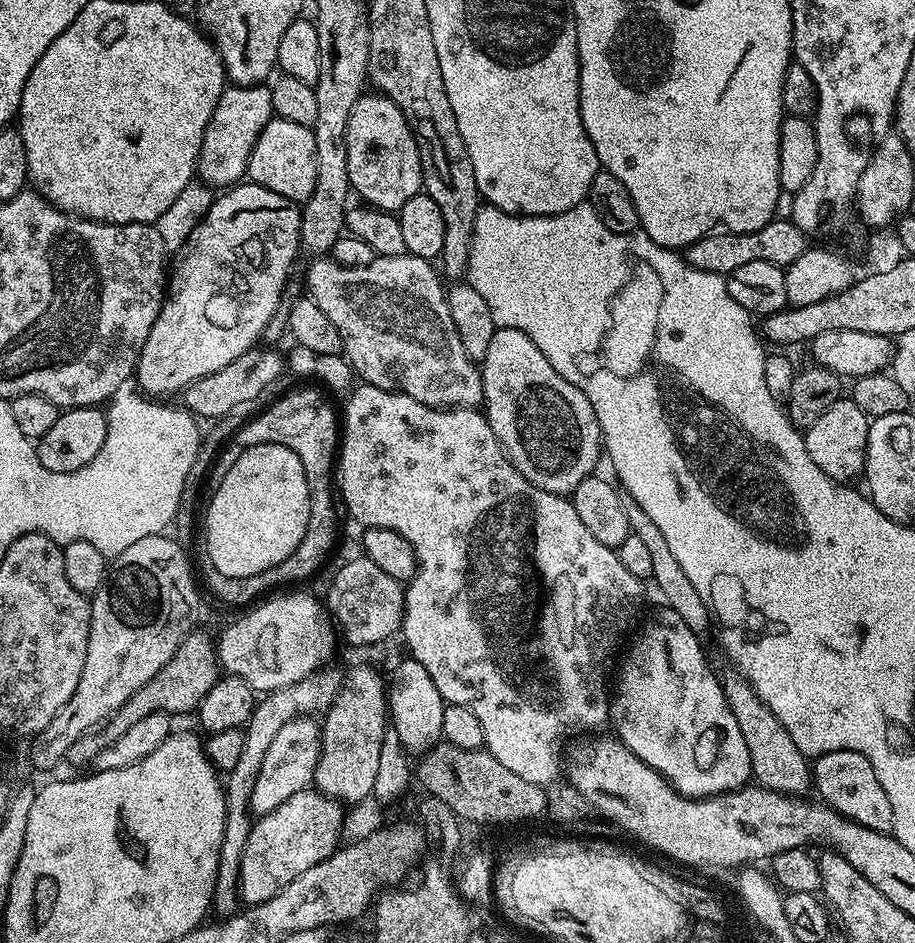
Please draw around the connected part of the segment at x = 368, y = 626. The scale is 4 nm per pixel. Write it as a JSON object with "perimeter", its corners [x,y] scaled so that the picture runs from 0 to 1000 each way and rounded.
{"perimeter":[[[390,590],[368,604],[357,630],[354,630],[354,641],[360,652],[369,661],[375,678],[377,674],[387,685],[404,685],[436,671],[442,657],[442,624],[438,616],[419,608],[401,590]]]}

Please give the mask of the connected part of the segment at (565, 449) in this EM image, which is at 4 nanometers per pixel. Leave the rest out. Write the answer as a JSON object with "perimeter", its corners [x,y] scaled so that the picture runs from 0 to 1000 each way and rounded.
{"perimeter":[[[543,348],[540,358],[536,358],[536,368],[531,371],[527,385],[523,387],[527,409],[529,410],[528,436],[533,442],[536,452],[550,473],[556,486],[574,507],[585,517],[597,520],[601,524],[621,526],[642,505],[652,499],[651,491],[658,488],[658,463],[654,443],[649,439],[649,431],[601,384],[597,384],[597,375],[570,354],[570,350]]]}

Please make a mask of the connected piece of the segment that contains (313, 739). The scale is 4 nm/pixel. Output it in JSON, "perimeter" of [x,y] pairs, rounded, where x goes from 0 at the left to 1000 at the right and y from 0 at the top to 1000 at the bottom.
{"perimeter":[[[325,761],[313,766],[313,770],[304,774],[299,787],[295,787],[295,795],[291,795],[291,804],[286,804],[286,817],[282,817],[275,839],[275,860],[281,866],[291,864],[295,859],[304,859],[313,846],[333,839],[342,830],[350,803],[352,772],[341,764],[344,762]]]}

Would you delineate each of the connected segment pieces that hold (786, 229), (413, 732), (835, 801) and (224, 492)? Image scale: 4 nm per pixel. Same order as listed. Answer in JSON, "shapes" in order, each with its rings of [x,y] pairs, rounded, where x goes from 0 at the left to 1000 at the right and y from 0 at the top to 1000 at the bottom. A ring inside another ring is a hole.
{"shapes":[[[[846,231],[837,240],[823,246],[797,246],[779,244],[746,264],[748,277],[758,286],[772,286],[795,295],[807,282],[815,278],[842,278],[858,285],[885,261],[884,251],[863,231]]],[[[443,698],[428,713],[423,722],[424,758],[426,769],[435,774],[439,791],[446,800],[462,800],[474,790],[482,788],[485,778],[486,745],[479,727],[470,720],[470,714],[461,702]]],[[[917,793],[891,803],[890,836],[896,839],[895,847],[916,863],[951,880],[975,882],[977,859],[973,855],[973,846],[968,846],[968,838],[964,838],[964,829],[960,829],[960,821],[955,821],[955,812],[951,812],[951,808],[942,804],[942,800]]],[[[303,471],[278,472],[268,474],[258,480],[260,480],[258,489],[246,498],[245,506],[242,507],[240,514],[236,517],[236,523],[227,530],[227,540],[221,543],[221,549],[223,545],[223,581],[227,584],[228,596],[232,597],[231,606],[237,611],[263,615],[302,602],[308,595],[321,587],[321,583],[326,579],[326,575],[330,575],[330,571],[334,566],[334,558],[339,554],[339,520],[334,511],[334,498],[330,498],[330,490],[326,486],[326,481],[321,481],[321,477],[317,477],[313,473],[304,473]]]]}

